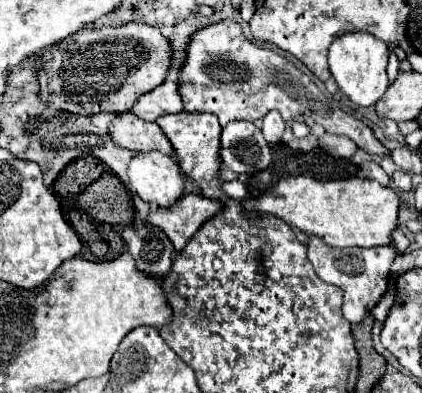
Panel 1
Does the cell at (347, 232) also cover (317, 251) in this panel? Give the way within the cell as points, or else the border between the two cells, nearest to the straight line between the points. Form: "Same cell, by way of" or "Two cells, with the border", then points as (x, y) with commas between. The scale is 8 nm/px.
Two cells, with the border (316, 237), (319, 237), (324, 243), (326, 243), (326, 245), (337, 248), (372, 248), (389, 245)

